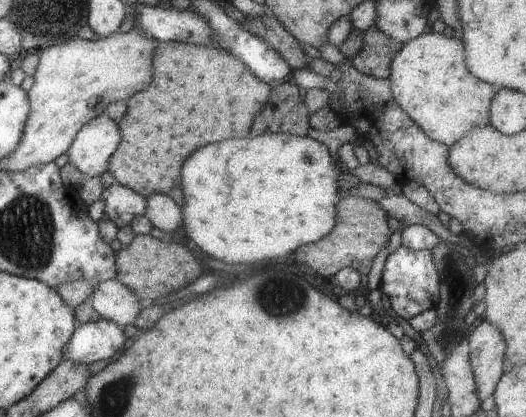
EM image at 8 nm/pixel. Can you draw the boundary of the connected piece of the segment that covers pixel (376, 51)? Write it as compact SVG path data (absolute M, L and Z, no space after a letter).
M369 27L363 32L363 47L350 60L357 71L375 78L389 78L391 59L401 50L403 42L395 41L381 33L377 27Z

